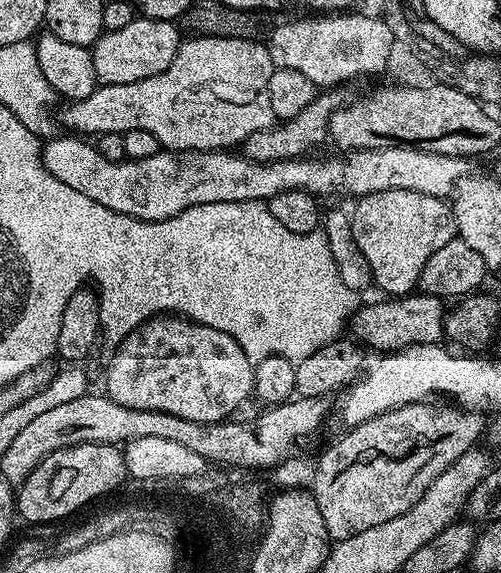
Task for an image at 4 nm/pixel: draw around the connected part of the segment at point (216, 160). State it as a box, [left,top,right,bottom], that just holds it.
[43,136,471,222]

